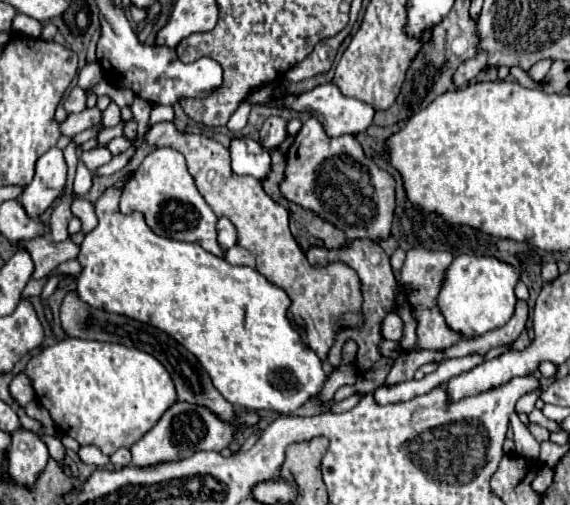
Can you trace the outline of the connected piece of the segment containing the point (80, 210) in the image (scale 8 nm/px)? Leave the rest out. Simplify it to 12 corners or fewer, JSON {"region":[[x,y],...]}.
{"region":[[86,198],[72,202],[72,212],[82,222],[82,232],[96,228],[94,206]]}

